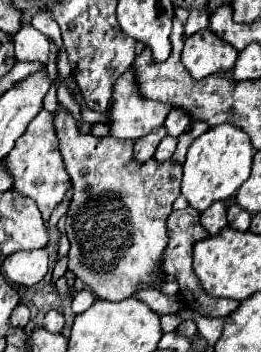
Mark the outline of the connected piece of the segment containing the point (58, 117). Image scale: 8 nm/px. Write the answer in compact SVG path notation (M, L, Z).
M59 105L57 111L53 113L53 125L55 125L57 137L61 141L59 149L61 149L61 155L63 155L63 161L65 161L65 169L67 169L67 173L71 177L71 183L73 183L73 199L71 199L71 205L69 205L69 211L67 211L67 237L71 241L69 271L73 271L85 285L89 285L95 291L95 295L99 295L101 299L107 299L107 301L121 301L121 299L133 295L137 283L159 283L161 279L153 277L153 271L159 269L159 261L161 261L163 249L167 245L167 217L171 213L173 201L179 197L179 183L181 183L183 167L175 161L159 163L155 159L149 159L147 163L139 165L137 161L133 161L133 141L121 141L121 139L115 139L115 137L93 137L93 133L81 133L73 113L69 109L65 109L63 105Z

